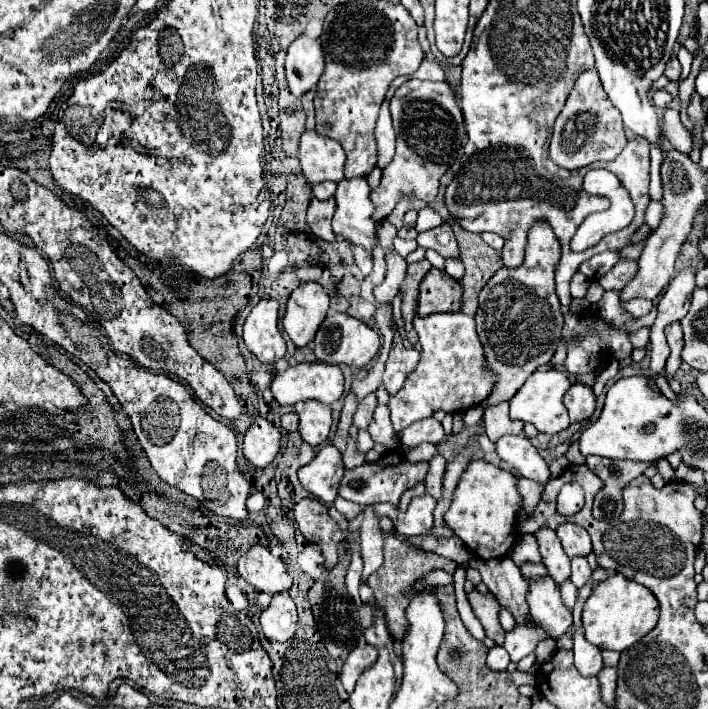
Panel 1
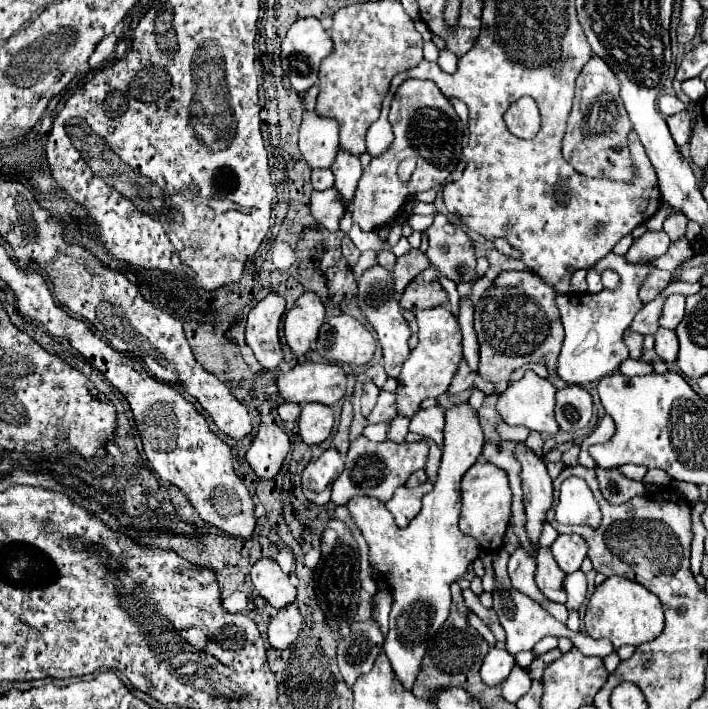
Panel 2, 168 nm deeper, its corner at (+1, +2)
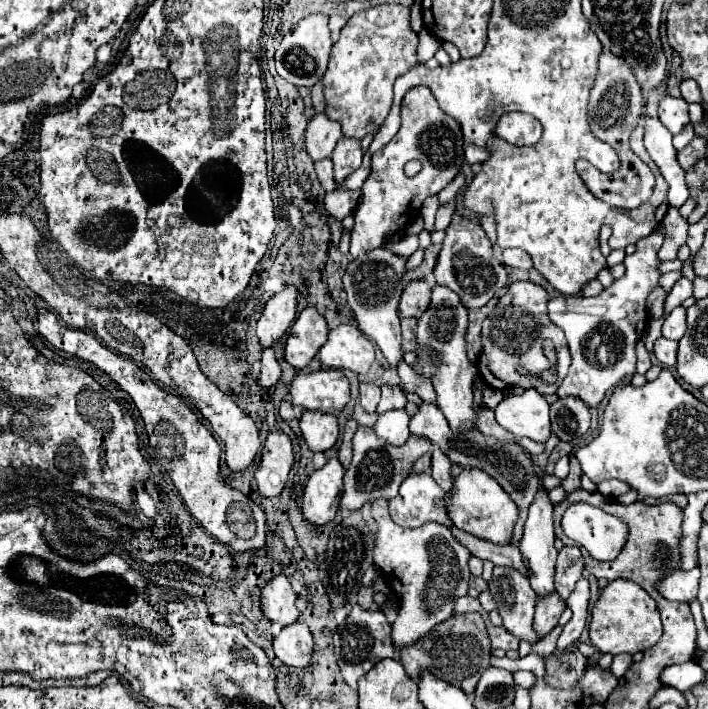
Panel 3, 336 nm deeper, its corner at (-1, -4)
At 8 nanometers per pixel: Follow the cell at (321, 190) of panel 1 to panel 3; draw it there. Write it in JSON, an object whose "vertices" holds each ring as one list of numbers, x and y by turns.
{"vertices":[[331,159,317,161,315,163,315,171,317,171,317,177,319,177,321,185,325,187,325,191,333,191,337,187,335,179,333,179,333,163,331,163]]}

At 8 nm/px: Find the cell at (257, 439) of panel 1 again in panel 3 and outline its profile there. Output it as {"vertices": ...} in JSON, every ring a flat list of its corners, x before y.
{"vertices":[[271,431,261,451,261,463,255,471,259,493,263,497,279,497,287,485,293,467,293,447,283,431]]}

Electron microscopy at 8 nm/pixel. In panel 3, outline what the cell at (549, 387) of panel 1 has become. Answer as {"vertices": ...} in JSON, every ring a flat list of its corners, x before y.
{"vertices":[[527,389,523,395,505,397,495,409,497,423,519,437,545,443,551,435,549,403,535,389]]}

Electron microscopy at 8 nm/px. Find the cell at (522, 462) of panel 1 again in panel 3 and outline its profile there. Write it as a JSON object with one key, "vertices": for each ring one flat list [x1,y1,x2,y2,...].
{"vertices":[[537,491,537,497,533,501,533,505,529,507,529,517,525,521,525,531,523,537,519,541,519,551,521,557,525,561,525,567,529,569,529,581,533,591,539,597,545,597,549,593,555,591,553,585,553,573,555,573,555,557,557,557,557,549,553,547,555,541,555,531,553,531,553,505,549,503,549,497,545,491]]}

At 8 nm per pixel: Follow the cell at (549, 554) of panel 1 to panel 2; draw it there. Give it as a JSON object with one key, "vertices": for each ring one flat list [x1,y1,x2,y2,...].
{"vertices":[[539,547,535,581,537,581,537,587,543,591,543,595,547,595,547,599,551,599,555,603,565,603,567,601,565,589,563,589,565,577,567,577,567,573,561,571,561,567,553,561,551,549,549,547]]}

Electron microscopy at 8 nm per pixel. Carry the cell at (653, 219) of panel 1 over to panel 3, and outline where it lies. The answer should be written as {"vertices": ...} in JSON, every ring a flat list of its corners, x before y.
{"vertices":[[671,207,661,223,665,225,667,237,665,237,665,243,659,249,659,259,677,259,677,249,687,239,687,219,681,217,679,209]]}

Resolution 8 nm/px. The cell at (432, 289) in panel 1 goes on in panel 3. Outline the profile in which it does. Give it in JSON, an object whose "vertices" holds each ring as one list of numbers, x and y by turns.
{"vertices":[[425,281,407,283,401,301,399,301,399,317,415,317,419,319,423,311,429,307,431,285]]}

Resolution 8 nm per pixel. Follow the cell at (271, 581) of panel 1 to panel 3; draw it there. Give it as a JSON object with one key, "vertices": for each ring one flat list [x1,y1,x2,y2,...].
{"vertices":[[275,575,261,593,261,609,265,617,271,623,279,625,289,625,299,619,299,609,297,609,297,595,293,593,293,587,285,575]]}

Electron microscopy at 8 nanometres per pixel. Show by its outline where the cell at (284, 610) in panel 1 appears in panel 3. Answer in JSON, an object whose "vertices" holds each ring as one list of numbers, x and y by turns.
{"vertices":[[301,621,287,625,273,639,275,655,289,667,305,669,313,661,313,635]]}

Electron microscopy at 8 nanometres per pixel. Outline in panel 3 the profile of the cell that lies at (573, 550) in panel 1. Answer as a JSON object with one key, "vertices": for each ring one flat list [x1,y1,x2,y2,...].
{"vertices":[[563,547,557,557,555,569,555,589,563,601,567,601,569,593,575,589,577,579,583,573,583,561,579,547]]}

